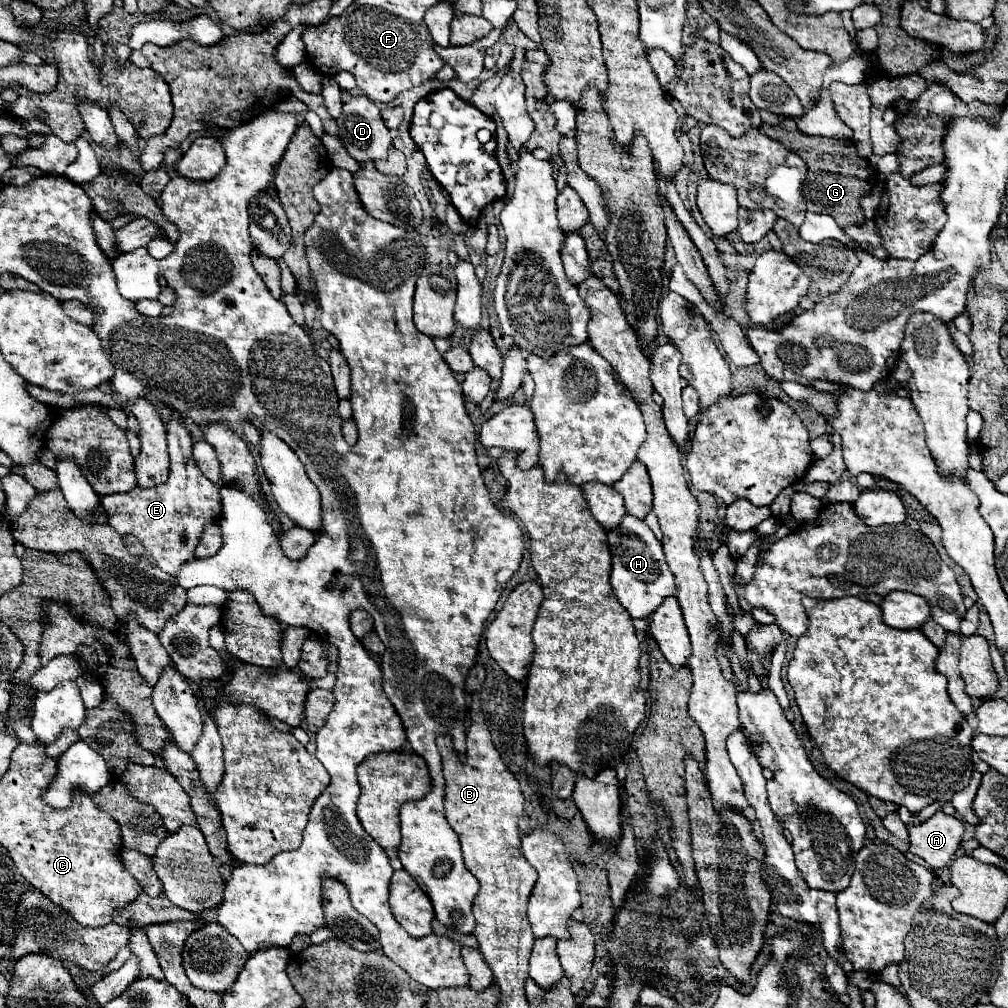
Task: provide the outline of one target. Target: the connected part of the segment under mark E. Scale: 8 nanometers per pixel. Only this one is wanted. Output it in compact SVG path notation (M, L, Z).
M167 412L167 444L169 444L169 480L161 486L141 490L135 488L125 494L109 494L101 500L105 512L109 514L109 524L119 534L133 534L141 540L145 550L157 560L157 566L177 576L179 568L193 558L193 552L201 540L203 528L209 522L215 522L221 512L219 488L209 482L197 468L191 446L193 438L185 428L183 416L179 412Z

